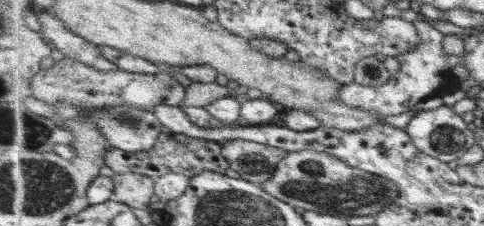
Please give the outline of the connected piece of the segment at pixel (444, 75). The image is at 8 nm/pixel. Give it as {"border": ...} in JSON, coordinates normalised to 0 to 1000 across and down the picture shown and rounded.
{"border":[[[870,84],[857,93],[857,115],[868,142],[870,186],[855,226],[818,252],[826,305],[808,332],[806,354],[785,381],[760,381],[736,363],[711,372],[700,403],[700,442],[707,456],[783,509],[826,509],[855,482],[870,438],[909,429],[944,389],[950,358],[934,332],[934,305],[926,305],[928,243],[915,204],[917,146]]]}

